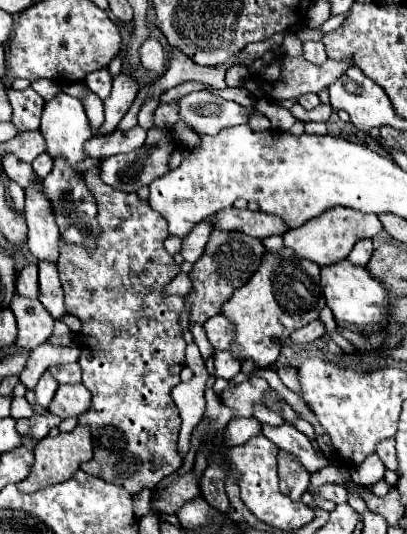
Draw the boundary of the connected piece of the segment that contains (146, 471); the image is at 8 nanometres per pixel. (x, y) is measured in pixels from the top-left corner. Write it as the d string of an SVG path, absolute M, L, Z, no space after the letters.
M93 165L83 179L97 201L101 237L91 253L87 253L83 245L67 245L67 241L61 239L57 261L67 313L81 319L81 333L77 335L81 347L79 365L83 369L83 385L93 397L91 409L77 421L77 425L87 425L91 429L93 439L93 459L83 463L81 469L135 495L141 489L157 487L157 483L183 465L183 455L177 451L181 417L171 399L171 389L181 381L179 373L185 365L185 339L179 327L183 297L163 293L165 285L181 271L181 267L163 247L163 241L169 235L167 221L155 213L147 201L139 199L137 193L111 189L101 181L97 165Z

